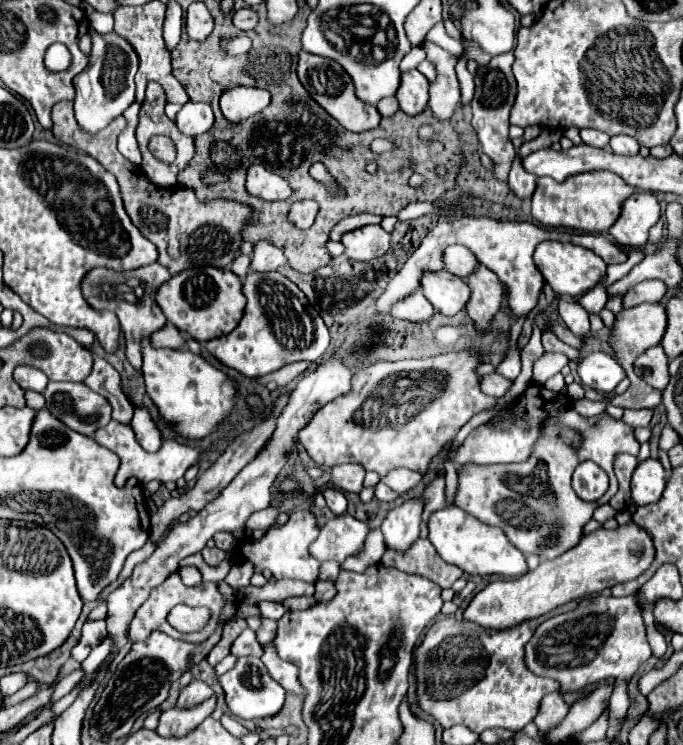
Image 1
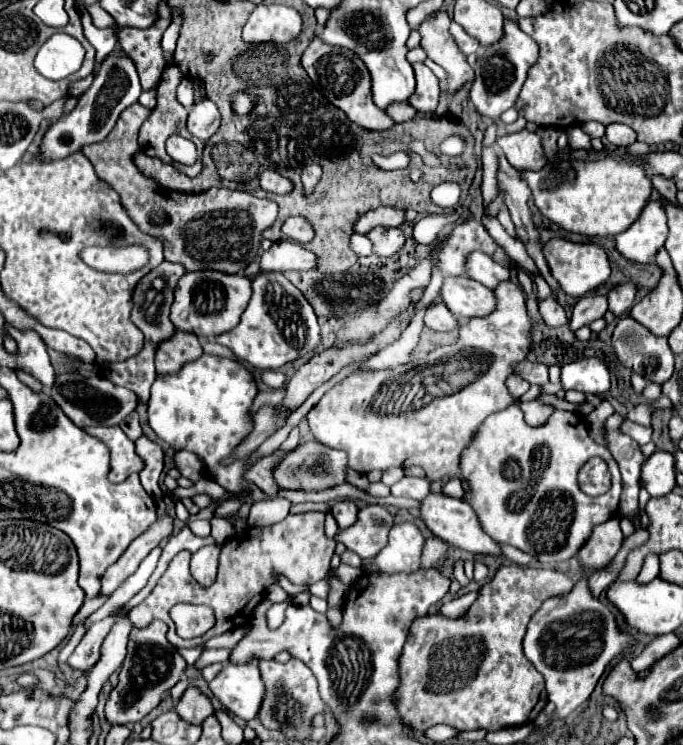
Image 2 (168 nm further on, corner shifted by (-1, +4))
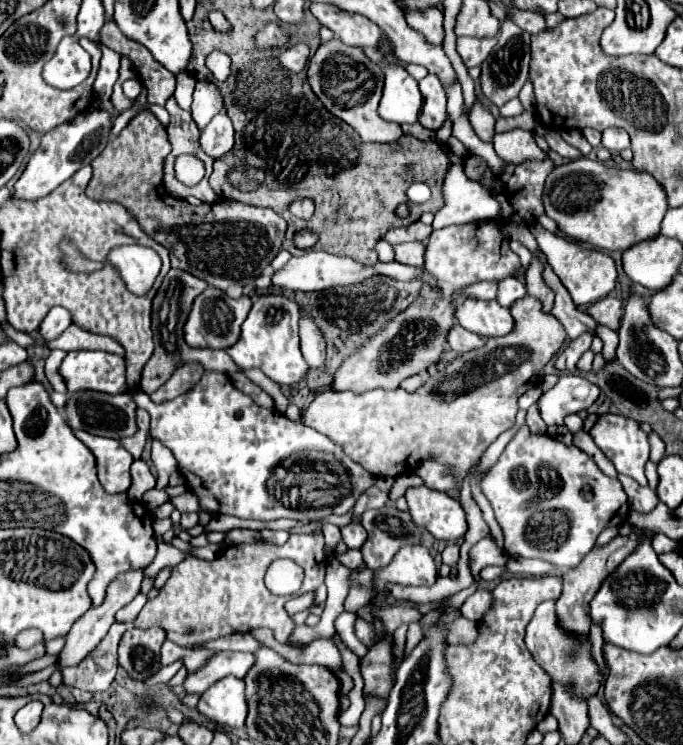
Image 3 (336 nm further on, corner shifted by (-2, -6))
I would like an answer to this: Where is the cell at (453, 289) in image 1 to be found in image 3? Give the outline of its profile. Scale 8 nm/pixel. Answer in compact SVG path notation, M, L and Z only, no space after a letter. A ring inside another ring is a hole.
M466 300L456 308L456 320L460 326L480 334L482 338L506 336L514 330L510 310L502 308L496 300Z

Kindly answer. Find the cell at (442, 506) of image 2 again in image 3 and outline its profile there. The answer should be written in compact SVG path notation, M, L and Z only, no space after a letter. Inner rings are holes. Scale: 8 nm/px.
M428 486L408 488L404 496L408 500L412 520L416 524L422 524L434 538L438 538L438 540L460 540L466 534L466 526L468 526L466 524L466 512L456 498L450 498L448 494L438 492L438 490L430 490Z

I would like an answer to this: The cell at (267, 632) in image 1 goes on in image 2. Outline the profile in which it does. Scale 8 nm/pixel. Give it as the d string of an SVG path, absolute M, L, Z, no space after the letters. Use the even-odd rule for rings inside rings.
M251 658L245 664L223 666L223 670L209 682L209 688L235 716L243 720L255 718L267 692L259 670L259 658Z

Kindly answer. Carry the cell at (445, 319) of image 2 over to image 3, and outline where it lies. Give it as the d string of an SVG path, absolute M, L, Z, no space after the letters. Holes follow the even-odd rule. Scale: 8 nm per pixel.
M456 324L450 334L448 334L448 344L452 350L456 350L458 354L464 354L464 352L470 352L470 350L478 350L482 348L486 342L484 338L480 338L478 334L472 334L468 332L466 328L462 328L460 324Z

